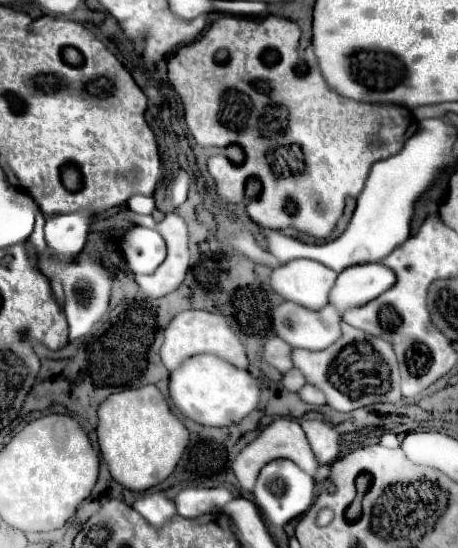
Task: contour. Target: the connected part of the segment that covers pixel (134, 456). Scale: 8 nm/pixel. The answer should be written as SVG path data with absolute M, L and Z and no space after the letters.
M155 385L113 393L99 405L97 439L111 477L131 491L145 491L165 481L189 445L189 429L177 419Z

